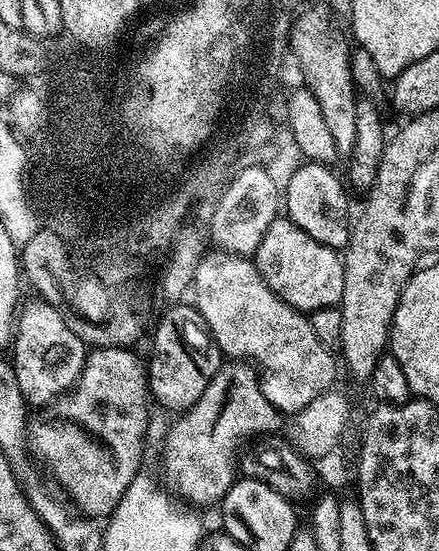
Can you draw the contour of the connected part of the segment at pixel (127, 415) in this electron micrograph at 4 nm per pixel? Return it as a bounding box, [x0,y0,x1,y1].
[64,346,151,489]

